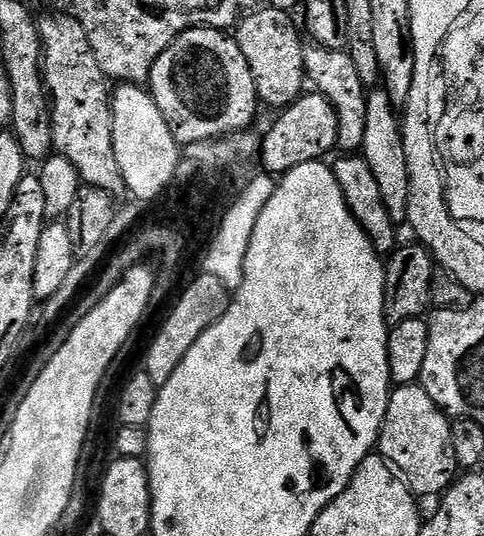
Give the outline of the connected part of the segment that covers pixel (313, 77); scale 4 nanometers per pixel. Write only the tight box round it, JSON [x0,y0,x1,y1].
[305,46,369,153]

